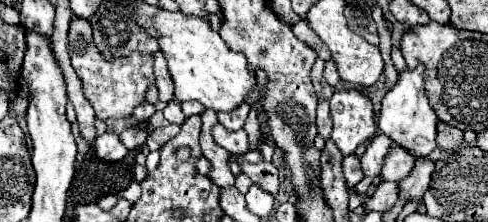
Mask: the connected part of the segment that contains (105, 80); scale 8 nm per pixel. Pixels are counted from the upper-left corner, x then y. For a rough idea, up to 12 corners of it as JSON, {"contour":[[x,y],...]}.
{"contour":[[89,19],[67,43],[99,119],[125,119],[155,83],[153,55],[107,61]]}

